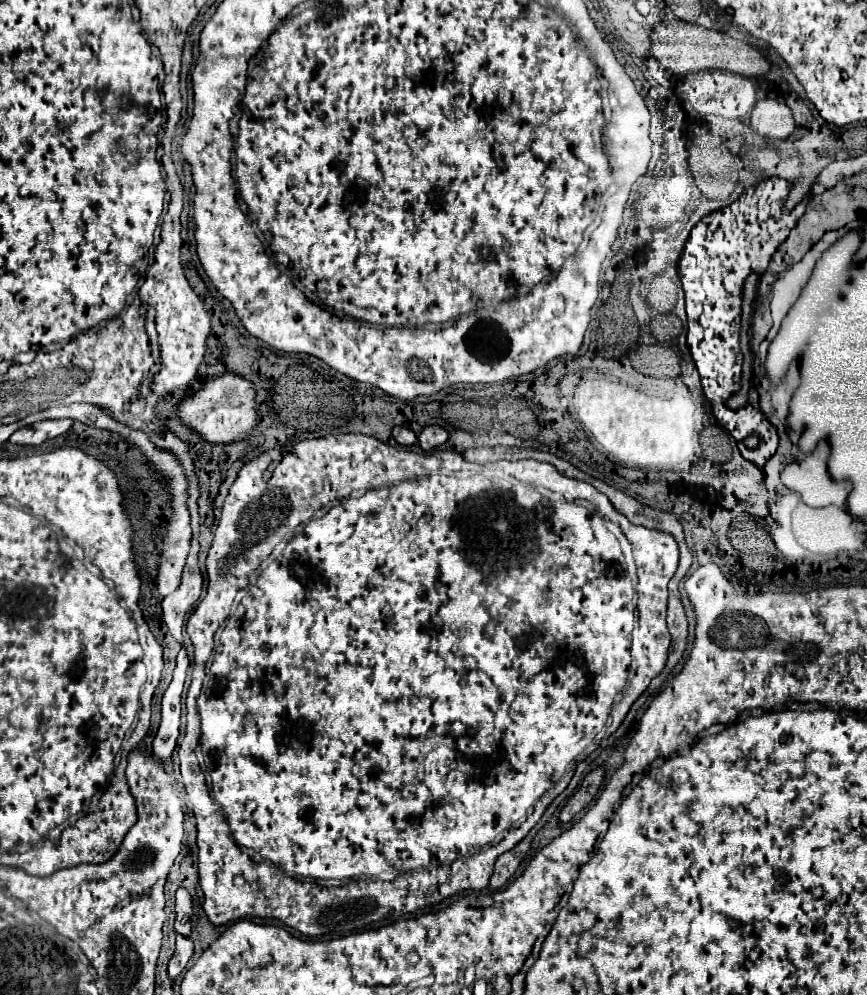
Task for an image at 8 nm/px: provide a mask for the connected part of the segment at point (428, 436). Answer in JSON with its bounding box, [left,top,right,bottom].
[418,425,448,451]

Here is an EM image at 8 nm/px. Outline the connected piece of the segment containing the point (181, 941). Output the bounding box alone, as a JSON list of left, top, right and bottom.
[168,935,194,979]

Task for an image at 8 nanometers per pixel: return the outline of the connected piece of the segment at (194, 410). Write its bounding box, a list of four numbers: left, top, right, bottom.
[178,373,258,445]

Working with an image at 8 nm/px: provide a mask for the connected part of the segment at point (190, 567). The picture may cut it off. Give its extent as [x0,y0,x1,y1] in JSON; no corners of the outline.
[162,531,202,641]

